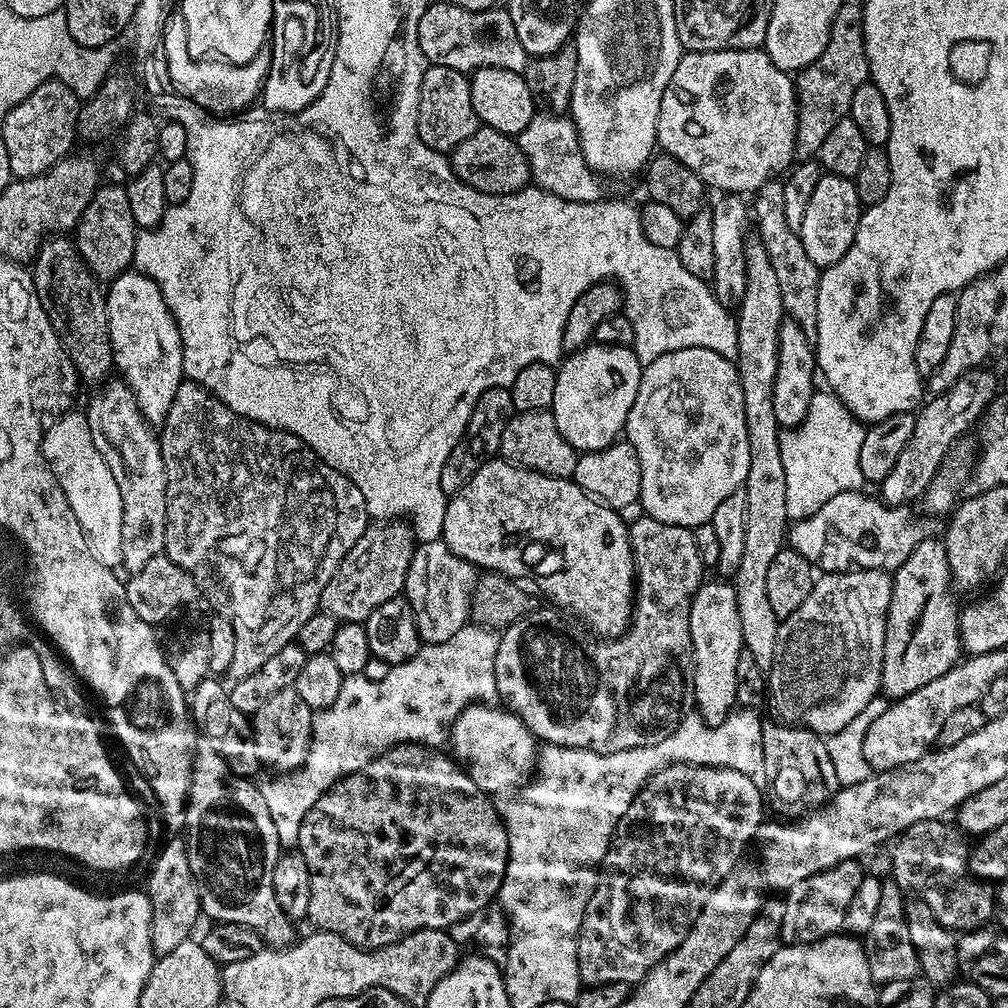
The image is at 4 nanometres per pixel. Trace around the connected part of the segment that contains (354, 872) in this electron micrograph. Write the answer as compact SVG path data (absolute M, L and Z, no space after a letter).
M399 744L362 766L362 770L354 770L354 774L330 786L330 790L326 790L326 794L322 794L322 798L310 806L310 814L302 818L302 826L298 830L298 850L306 858L306 870L310 870L310 910L306 920L312 923L313 929L338 934L359 948L385 948L418 930L448 930L452 924L468 916L483 913L489 907L488 900L495 901L499 897L508 865L508 835L504 817L500 815L497 805L492 805L493 797L483 792L451 755L444 754L434 748L425 748L422 744Z

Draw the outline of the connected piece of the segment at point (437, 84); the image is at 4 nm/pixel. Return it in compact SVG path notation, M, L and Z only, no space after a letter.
M428 64L425 67L418 94L418 138L422 138L430 150L450 154L481 127L480 119L474 114L474 98L470 98L471 85L465 73L450 70L450 66Z

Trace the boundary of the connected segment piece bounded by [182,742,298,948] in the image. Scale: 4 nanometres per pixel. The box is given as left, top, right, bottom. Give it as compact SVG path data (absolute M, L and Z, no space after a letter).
M206 742L197 743L196 750L192 754L192 781L190 782L190 790L188 791L188 802L182 813L182 821L184 820L184 828L188 831L186 835L186 847L188 849L188 857L190 858L190 870L192 871L192 882L196 885L198 894L200 895L200 907L205 917L209 916L209 921L219 922L222 924L241 924L247 928L252 928L265 945L274 948L286 948L289 944L297 939L297 925L282 910L282 906L278 906L278 898L274 898L274 866L278 862L281 854L280 843L278 842L278 830L274 830L274 821L270 818L270 810L266 807L266 801L263 800L259 787L253 783L247 776L239 776L230 770L230 766L226 766L226 762L222 758L222 754L218 754L218 750L214 750L214 746L210 746Z

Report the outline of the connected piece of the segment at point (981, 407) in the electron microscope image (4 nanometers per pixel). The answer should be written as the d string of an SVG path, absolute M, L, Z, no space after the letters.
M987 367L970 370L962 374L962 378L954 382L954 386L950 386L945 392L935 393L928 398L932 400L926 401L925 404L923 401L919 405L914 422L914 434L910 434L906 450L902 450L898 462L894 462L894 470L890 470L890 474L886 474L886 478L879 481L878 496L885 504L908 506L913 503L911 500L919 501L923 497L934 474L938 474L946 454L953 451L954 445L963 437L960 435L971 424L973 427L983 416L988 405L996 399L998 395L996 376L988 371Z

